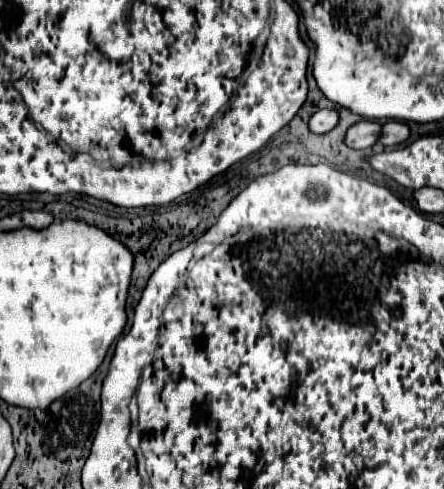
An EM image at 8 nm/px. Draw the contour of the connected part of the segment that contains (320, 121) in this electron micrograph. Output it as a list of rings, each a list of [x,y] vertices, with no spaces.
[[[322,109],[310,117],[310,131],[314,133],[328,133],[338,125],[338,111]]]

